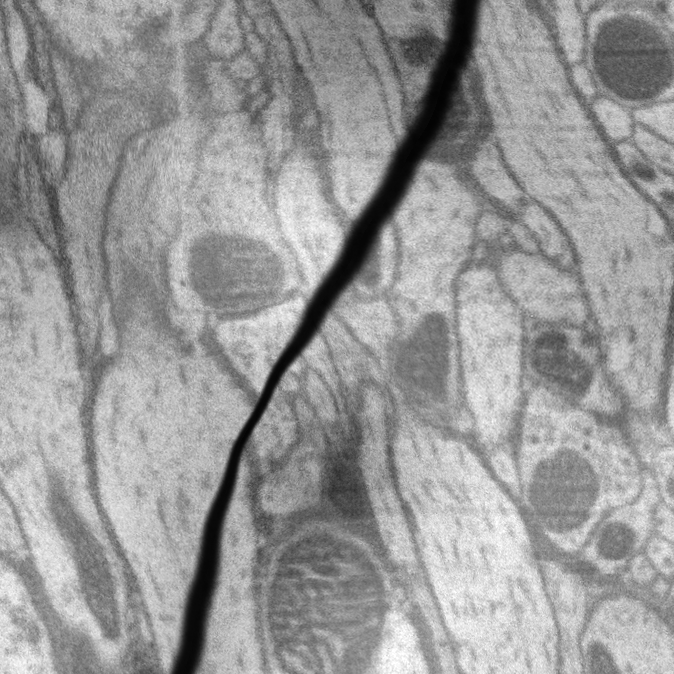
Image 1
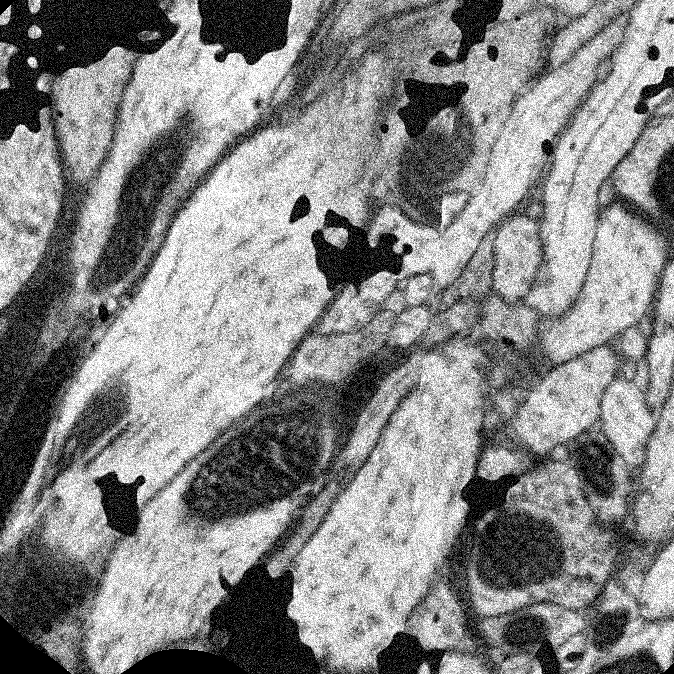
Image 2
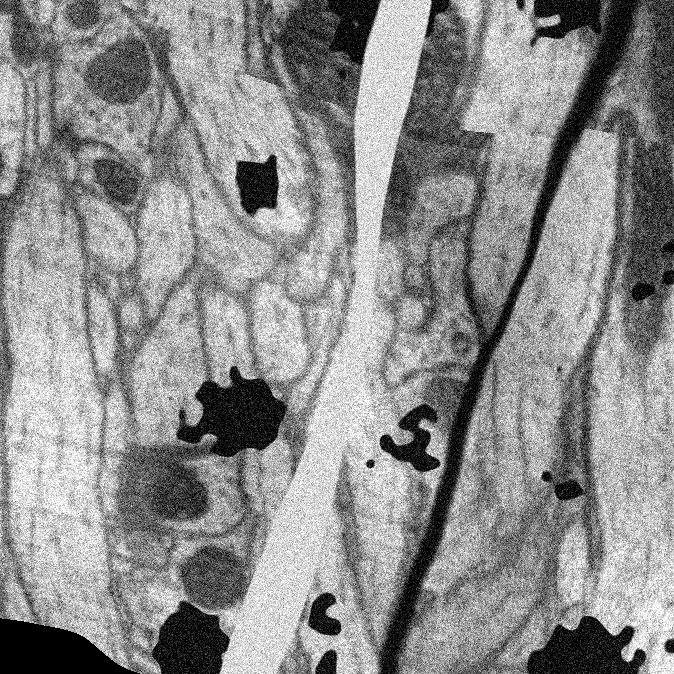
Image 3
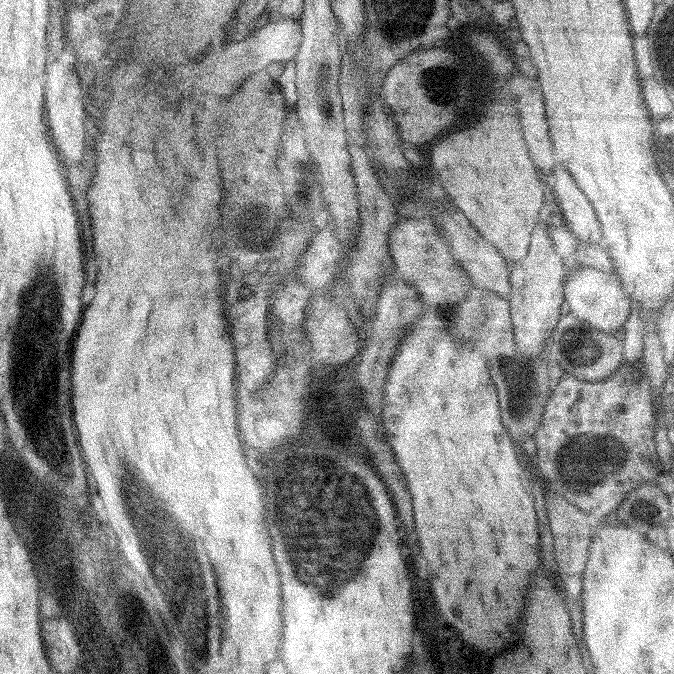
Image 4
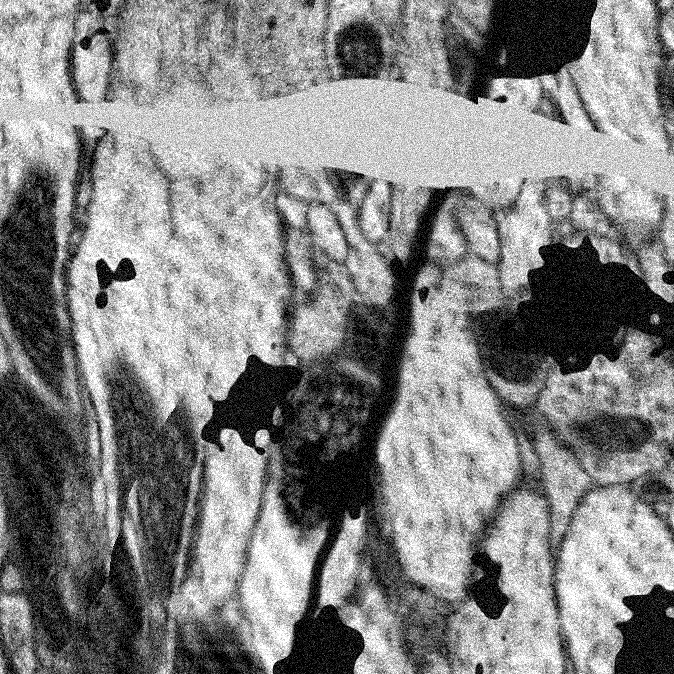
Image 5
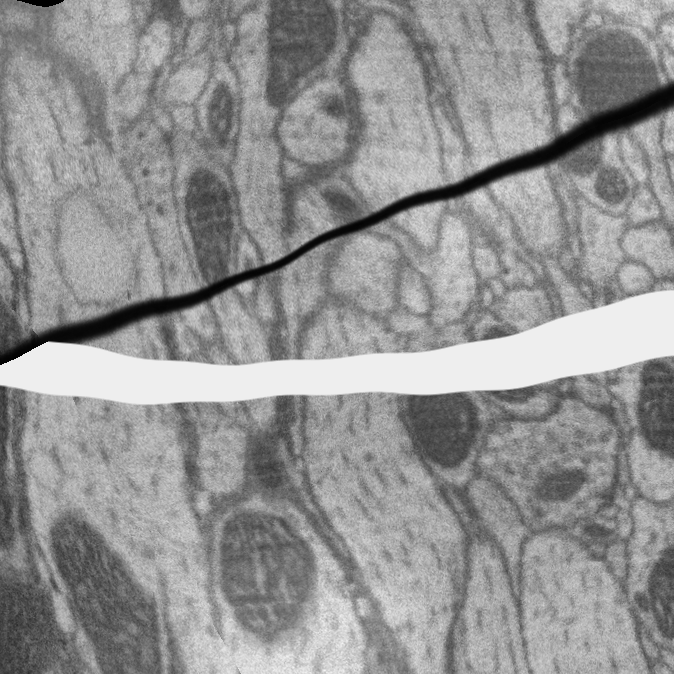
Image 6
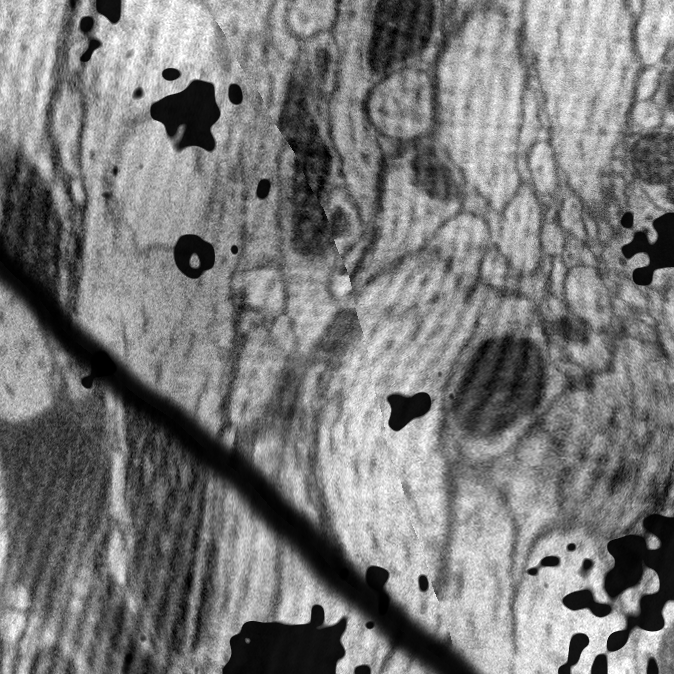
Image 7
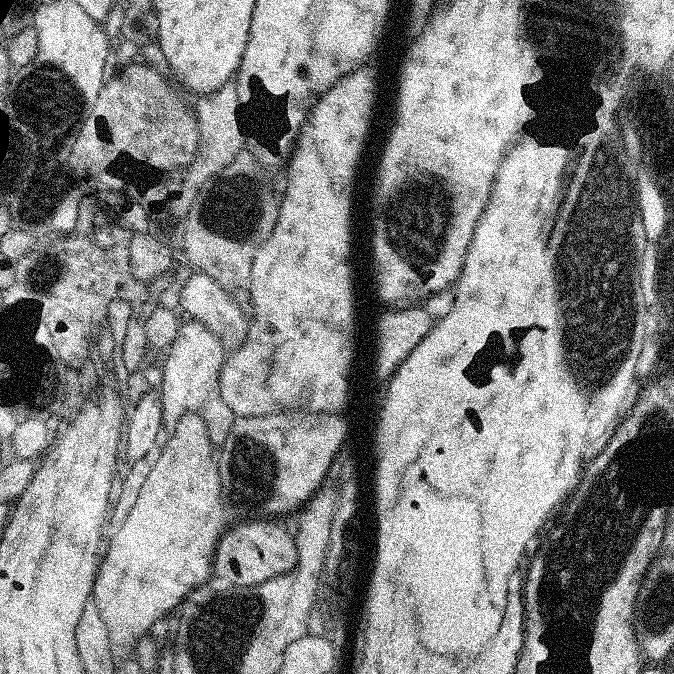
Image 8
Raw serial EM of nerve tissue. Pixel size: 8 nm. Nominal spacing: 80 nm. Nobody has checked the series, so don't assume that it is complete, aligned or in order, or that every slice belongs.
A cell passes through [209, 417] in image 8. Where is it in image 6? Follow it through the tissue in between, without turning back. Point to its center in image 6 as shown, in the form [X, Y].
[449, 271]

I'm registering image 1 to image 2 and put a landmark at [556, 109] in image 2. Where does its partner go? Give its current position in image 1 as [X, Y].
[309, 175]

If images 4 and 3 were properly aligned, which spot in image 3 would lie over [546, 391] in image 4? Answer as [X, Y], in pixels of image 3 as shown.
[149, 149]

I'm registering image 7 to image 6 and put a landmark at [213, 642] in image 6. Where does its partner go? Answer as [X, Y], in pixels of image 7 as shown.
[252, 556]

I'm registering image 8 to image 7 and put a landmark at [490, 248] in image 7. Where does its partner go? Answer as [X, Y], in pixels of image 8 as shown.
[234, 364]

